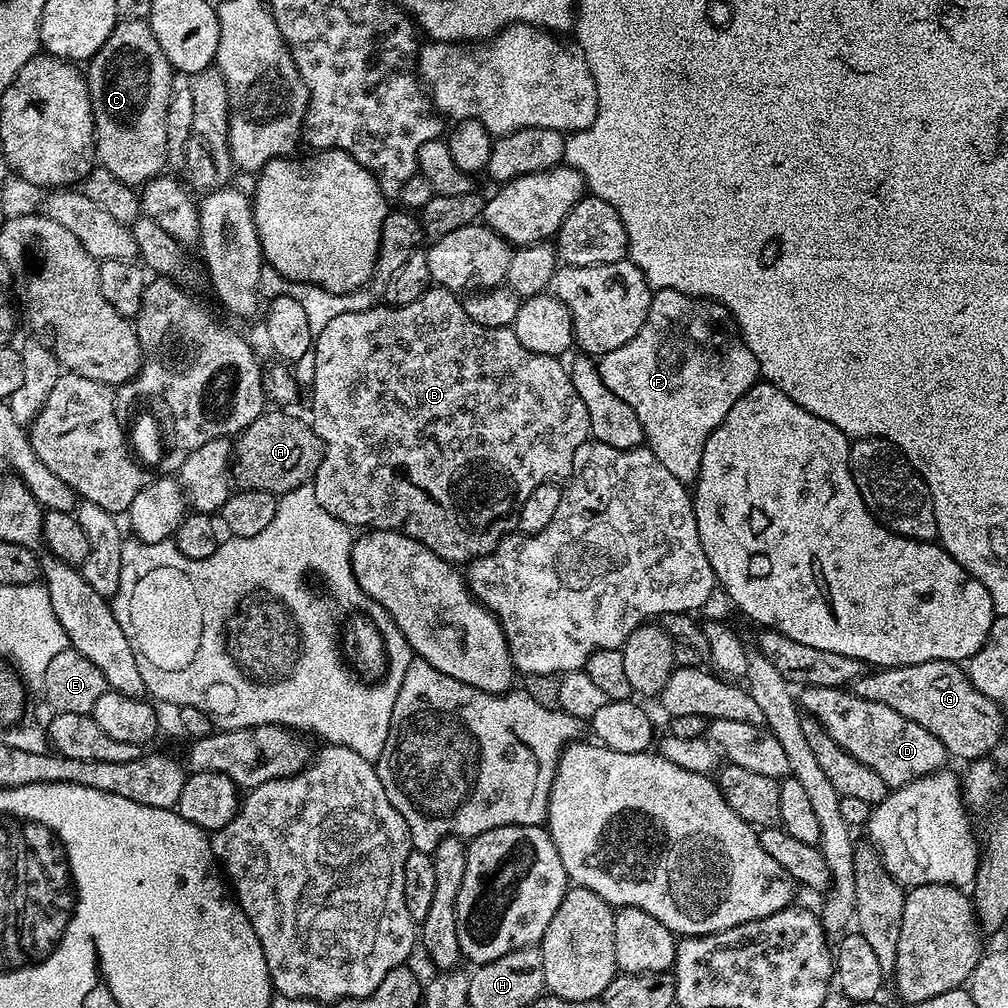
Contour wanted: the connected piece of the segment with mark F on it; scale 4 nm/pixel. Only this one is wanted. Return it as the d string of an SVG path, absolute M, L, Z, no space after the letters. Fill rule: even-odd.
M661 288L653 295L652 305L642 330L638 330L638 334L634 334L634 338L630 338L626 346L618 346L618 350L610 350L599 357L598 367L602 382L606 382L606 386L610 386L610 390L618 394L618 398L622 398L622 402L626 402L626 406L630 406L634 414L638 414L638 422L642 422L644 431L644 444L652 451L654 458L658 458L658 462L662 462L662 466L666 466L666 470L670 470L670 474L674 474L674 478L678 478L686 486L695 481L698 470L702 466L702 450L706 438L710 438L710 434L714 434L714 430L724 421L726 414L730 414L730 406L734 406L734 402L738 402L738 398L742 398L742 394L746 394L746 390L750 390L761 379L760 367L751 350L738 342L734 332L722 330L722 313L712 309L706 300L687 296L669 288Z

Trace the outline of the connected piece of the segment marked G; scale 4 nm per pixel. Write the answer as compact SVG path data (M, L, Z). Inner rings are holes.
M951 660L868 670L851 684L850 691L858 698L890 706L890 710L902 714L902 718L910 718L910 722L918 722L922 730L930 730L946 746L949 757L957 756L963 762L985 759L1004 736L1004 711L974 687L967 671Z

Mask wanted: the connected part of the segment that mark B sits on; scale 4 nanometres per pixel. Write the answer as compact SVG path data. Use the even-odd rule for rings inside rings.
M439 286L429 287L423 296L409 304L364 308L361 312L337 311L336 317L314 336L312 360L312 416L310 423L324 444L324 457L311 481L314 494L324 509L343 524L356 530L390 530L405 532L410 538L422 542L438 558L457 566L467 565L480 556L490 554L503 536L513 531L516 516L522 510L522 502L534 491L534 486L549 482L564 482L571 477L574 454L578 446L589 443L590 414L586 414L586 402L574 390L569 369L560 365L555 356L534 354L518 342L513 328L478 326L470 314L466 314L461 297Z

